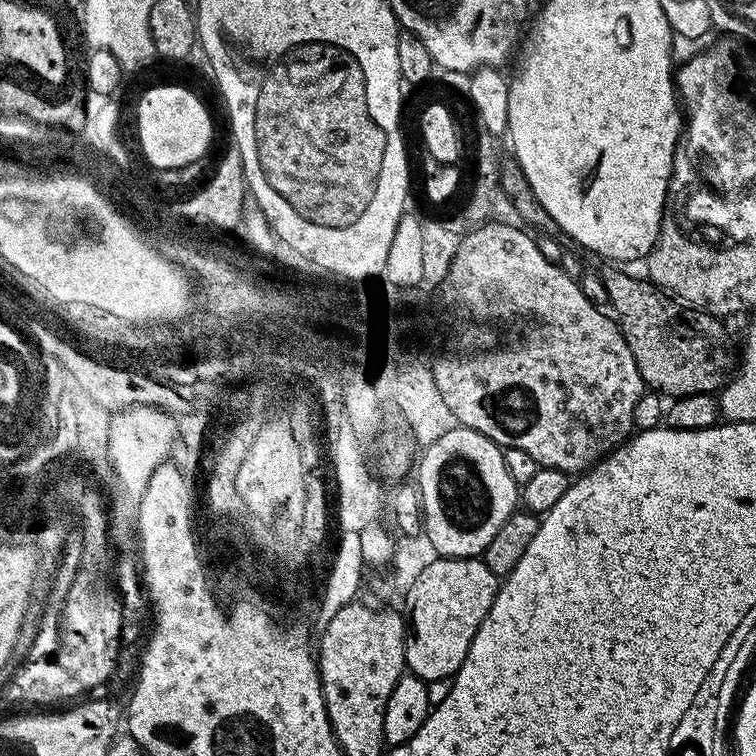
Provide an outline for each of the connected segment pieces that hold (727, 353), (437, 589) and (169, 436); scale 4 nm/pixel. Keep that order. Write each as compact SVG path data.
M608 266L599 277L606 286L608 304L645 385L667 398L719 393L738 367L738 352L732 349L732 340L724 329L725 321L710 311L689 306L647 278L639 280L616 268L619 267Z
M439 558L423 570L403 593L407 671L425 682L455 676L462 662L466 662L478 626L482 626L490 606L494 606L501 583L501 577L495 576L480 558Z
M138 405L111 415L108 428L107 461L112 464L115 479L122 482L127 493L143 495L150 475L169 457L172 444L178 438L179 419L154 406Z

